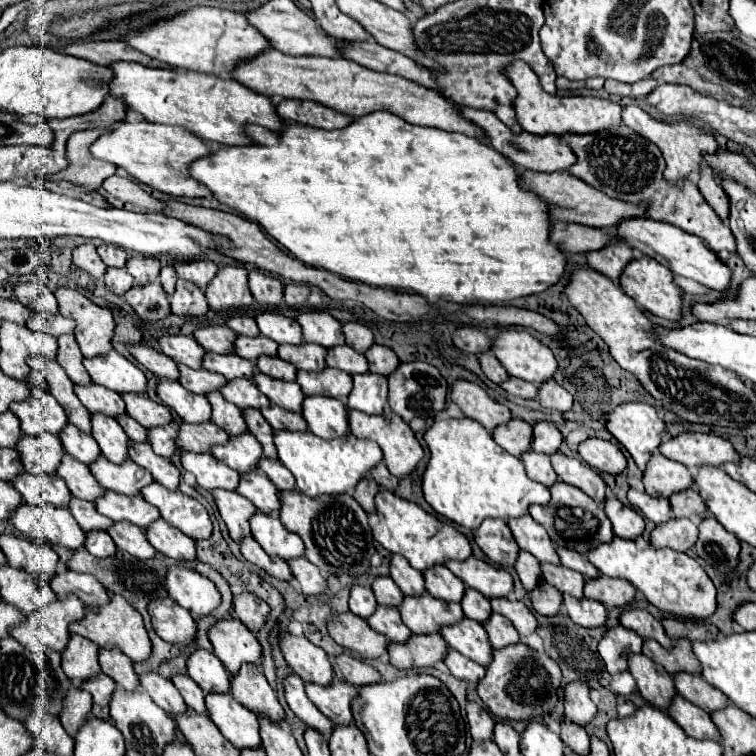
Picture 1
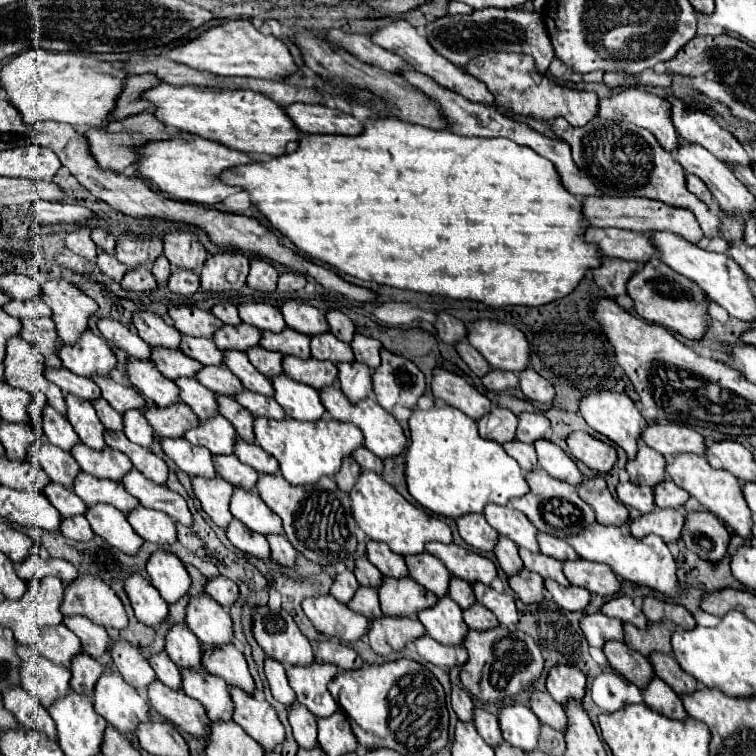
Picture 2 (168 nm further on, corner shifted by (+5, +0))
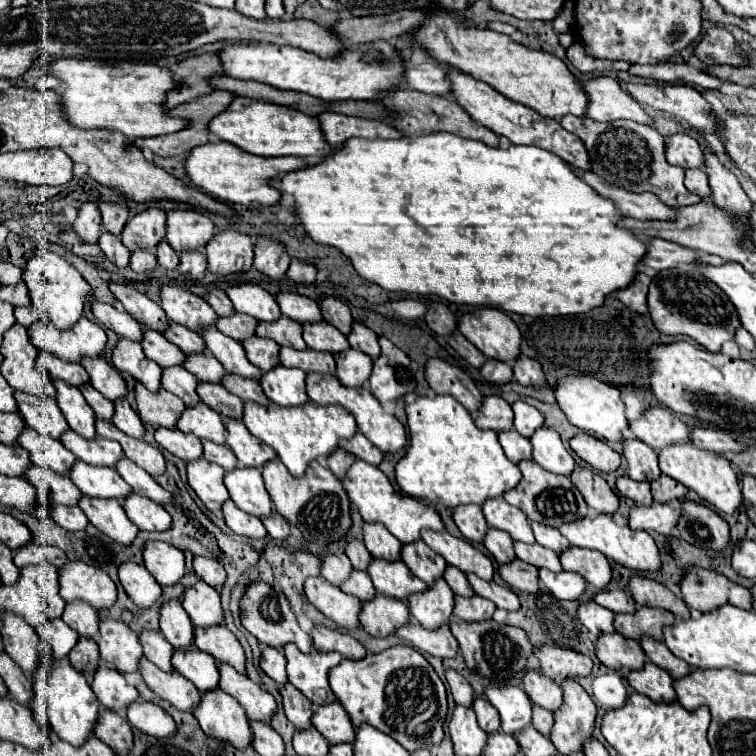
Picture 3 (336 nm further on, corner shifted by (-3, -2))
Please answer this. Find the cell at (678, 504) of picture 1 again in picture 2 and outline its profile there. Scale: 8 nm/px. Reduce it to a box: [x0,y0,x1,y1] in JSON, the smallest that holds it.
[653,479,689,509]

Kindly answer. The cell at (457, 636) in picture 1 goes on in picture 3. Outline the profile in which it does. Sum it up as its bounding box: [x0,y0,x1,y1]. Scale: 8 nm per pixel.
[407,577,455,629]

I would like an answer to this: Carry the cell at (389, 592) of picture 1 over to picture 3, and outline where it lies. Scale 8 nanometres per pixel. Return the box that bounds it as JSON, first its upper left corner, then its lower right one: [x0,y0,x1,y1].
[345,537,371,571]

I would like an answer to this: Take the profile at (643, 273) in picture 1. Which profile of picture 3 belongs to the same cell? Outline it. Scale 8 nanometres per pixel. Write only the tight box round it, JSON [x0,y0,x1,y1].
[649,265,741,353]

